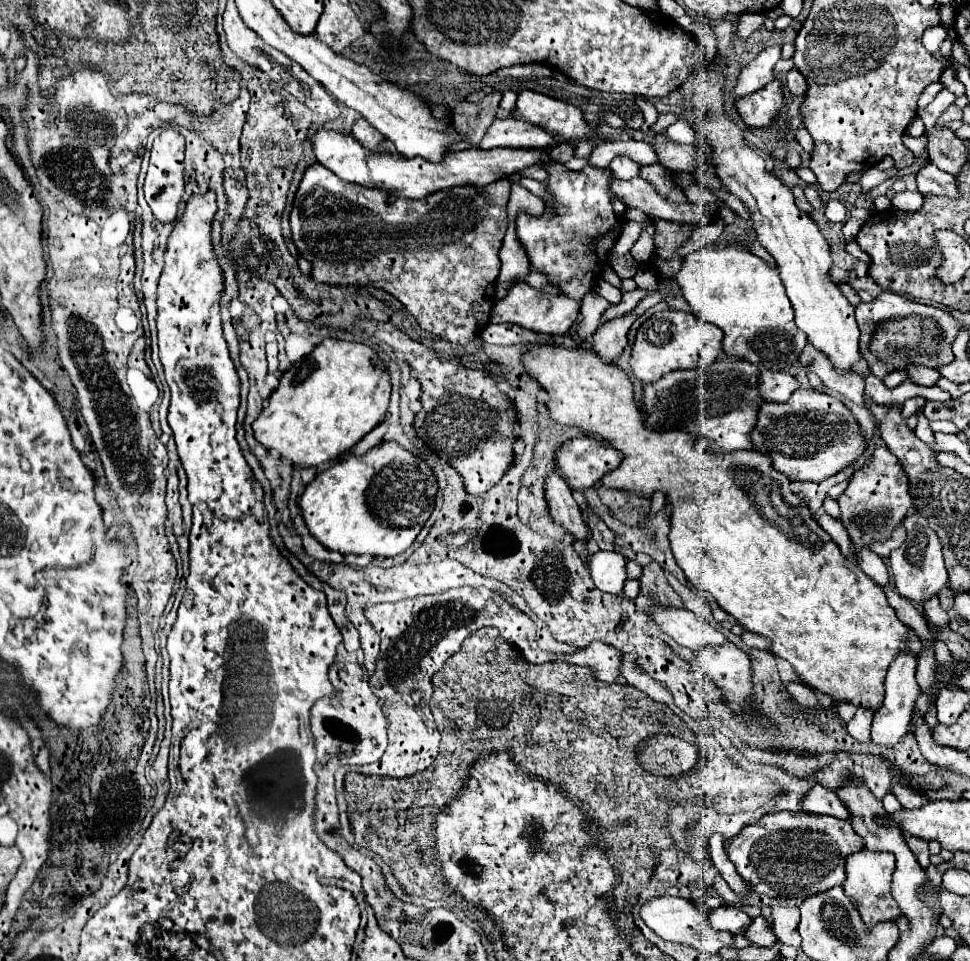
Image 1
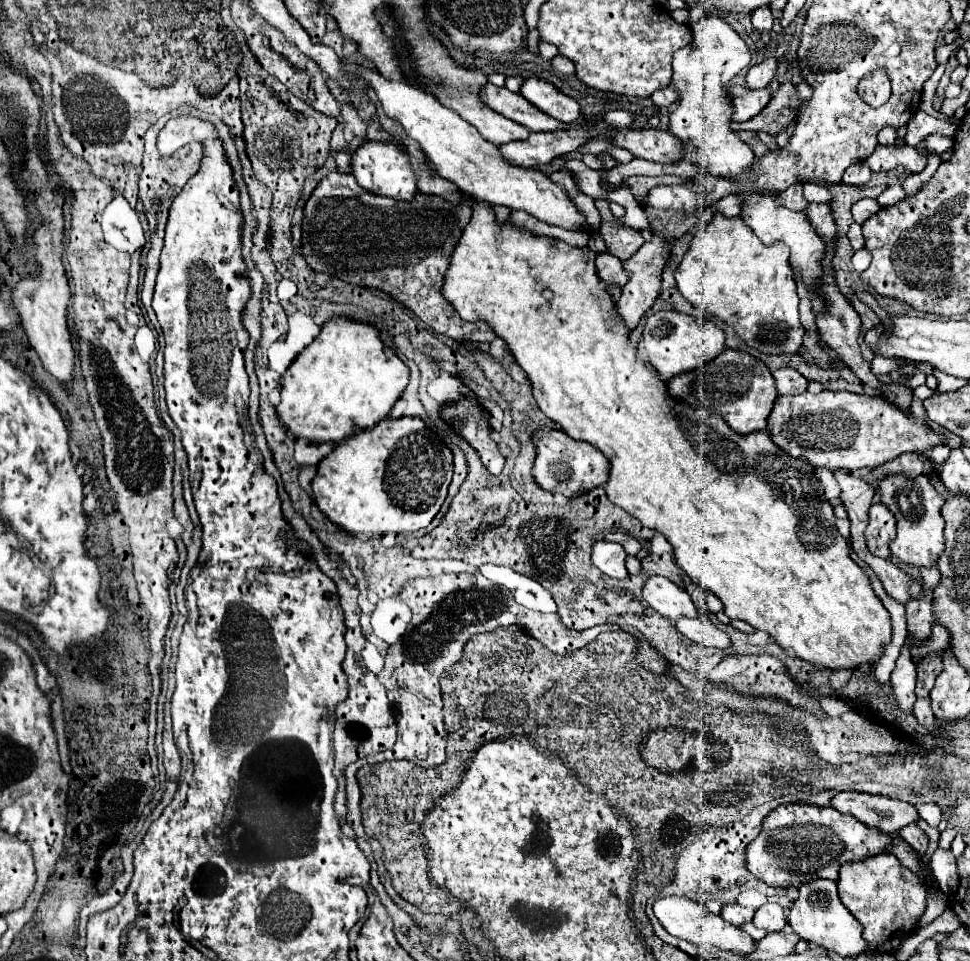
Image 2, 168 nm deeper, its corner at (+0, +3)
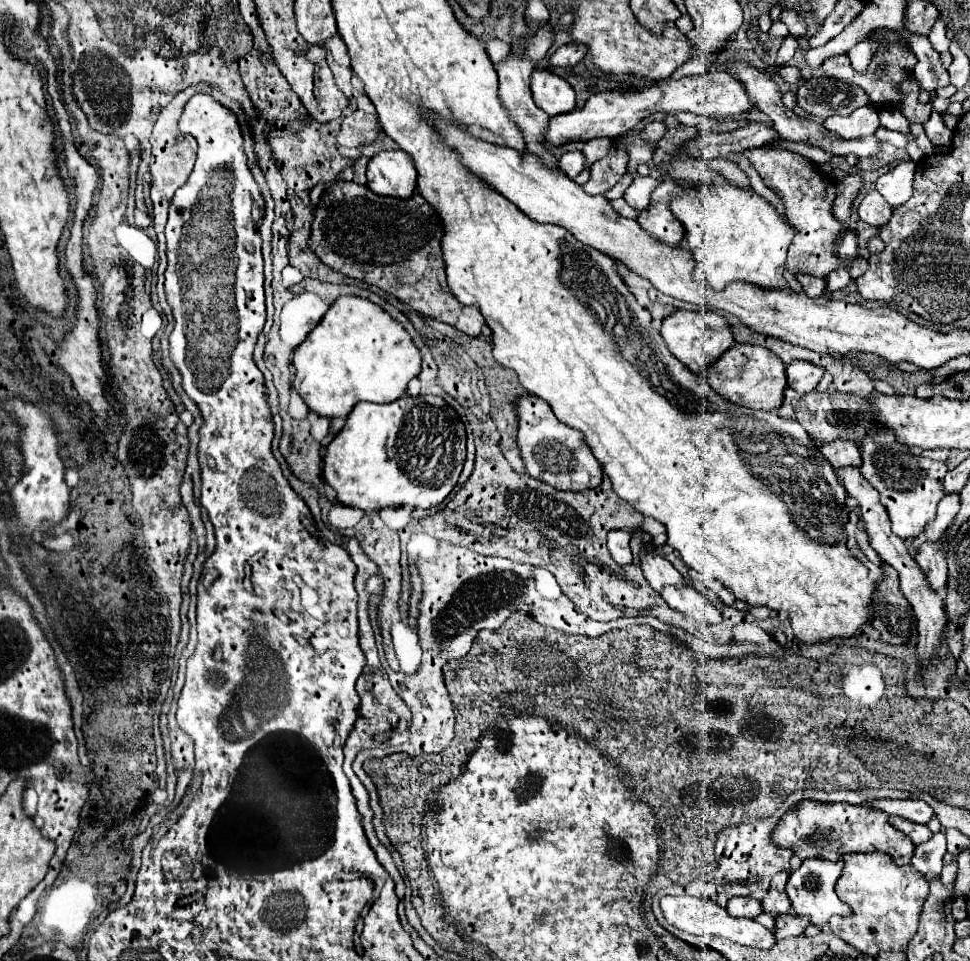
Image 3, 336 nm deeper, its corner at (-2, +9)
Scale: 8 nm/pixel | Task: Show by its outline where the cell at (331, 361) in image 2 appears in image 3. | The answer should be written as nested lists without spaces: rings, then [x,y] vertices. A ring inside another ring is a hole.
[[[339,297],[329,311],[325,313],[323,321],[309,333],[309,337],[295,349],[293,367],[297,369],[293,379],[293,389],[301,395],[305,405],[311,413],[327,419],[345,419],[355,403],[371,401],[371,403],[391,403],[405,395],[407,383],[419,373],[421,369],[421,355],[413,345],[411,337],[405,329],[381,307],[375,303],[361,299],[361,297]]]

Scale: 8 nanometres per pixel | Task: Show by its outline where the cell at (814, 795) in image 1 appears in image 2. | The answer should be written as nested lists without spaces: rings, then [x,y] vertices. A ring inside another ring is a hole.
[[[843,791],[835,795],[831,807],[847,815],[855,815],[869,827],[875,827],[885,833],[897,833],[905,825],[919,823],[919,813],[913,805],[879,795]]]

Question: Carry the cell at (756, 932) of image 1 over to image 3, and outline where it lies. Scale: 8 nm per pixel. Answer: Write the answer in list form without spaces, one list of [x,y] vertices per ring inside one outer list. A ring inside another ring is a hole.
[[[771,889],[771,891],[763,897],[761,905],[763,905],[763,911],[765,911],[765,913],[771,913],[771,915],[789,913],[789,909],[791,909],[791,903],[789,903],[787,893],[785,893],[785,891],[781,893],[781,891],[775,891],[775,889]]]

